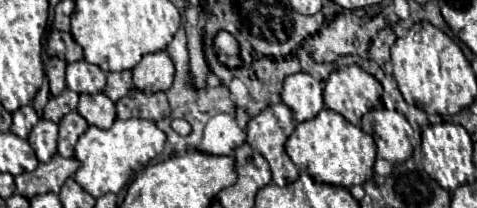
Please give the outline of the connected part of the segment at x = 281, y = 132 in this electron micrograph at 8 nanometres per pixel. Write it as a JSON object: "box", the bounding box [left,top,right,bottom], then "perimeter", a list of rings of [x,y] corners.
{"box":[246,102,298,186],"perimeter":[[[284,102],[272,104],[248,120],[246,142],[258,150],[270,164],[272,182],[286,186],[298,178],[296,164],[288,158],[284,144],[294,132],[294,118]]]}

